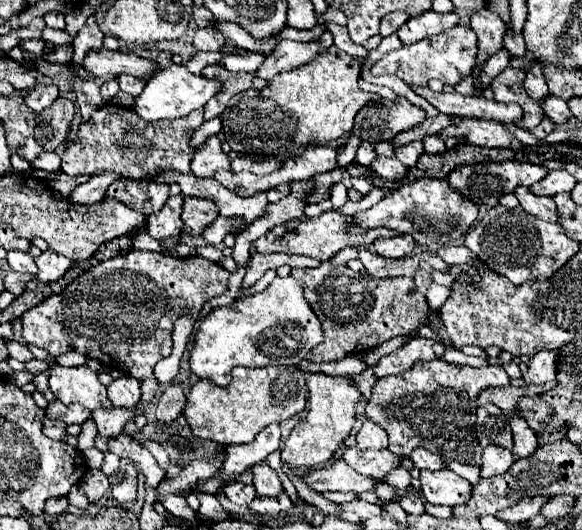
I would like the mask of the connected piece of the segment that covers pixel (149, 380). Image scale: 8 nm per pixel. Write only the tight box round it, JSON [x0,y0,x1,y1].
[23,251,231,405]

